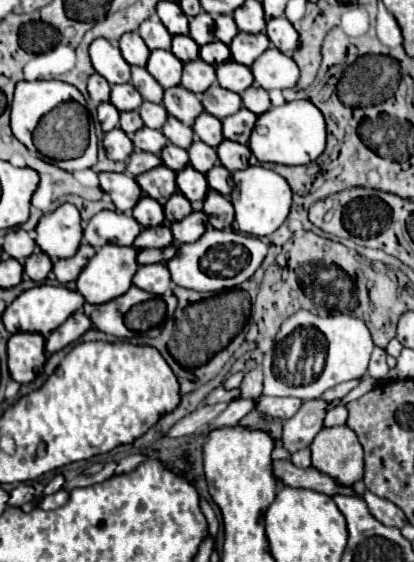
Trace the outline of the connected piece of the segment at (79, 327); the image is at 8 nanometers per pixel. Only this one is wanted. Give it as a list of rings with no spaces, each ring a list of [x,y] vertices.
[[[83,311],[73,313],[73,317],[69,317],[69,321],[65,321],[65,325],[57,327],[45,341],[45,349],[49,353],[61,351],[63,347],[75,343],[87,329],[91,329],[91,321]]]

